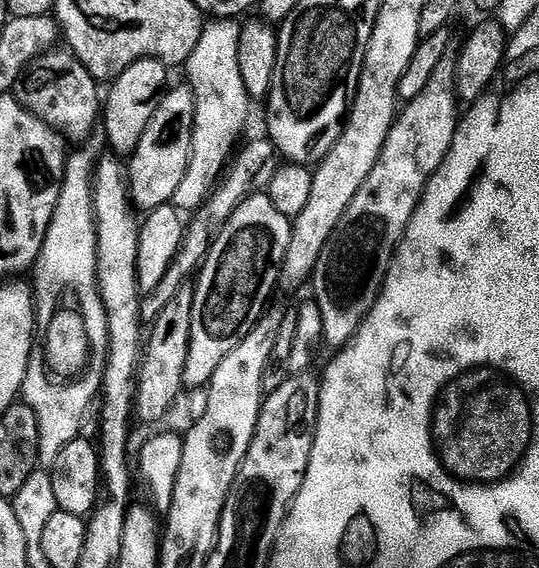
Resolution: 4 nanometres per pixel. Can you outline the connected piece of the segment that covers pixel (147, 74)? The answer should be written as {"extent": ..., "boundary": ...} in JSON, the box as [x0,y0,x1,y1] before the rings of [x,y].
{"extent":[101,57,168,155],"boundary":[[[142,57],[140,61],[134,61],[120,77],[110,82],[105,93],[105,108],[101,117],[107,120],[107,141],[112,145],[114,152],[119,155],[134,153],[141,135],[145,135],[145,127],[149,127],[149,119],[153,119],[153,111],[159,106],[159,98],[168,88],[168,66],[155,57]]]}

